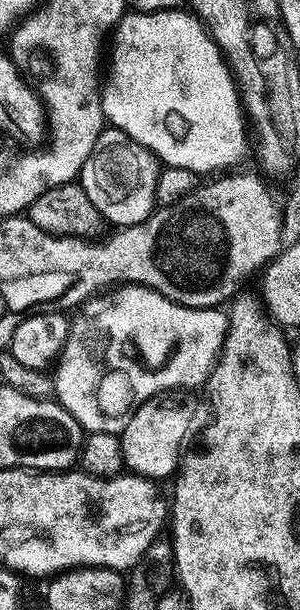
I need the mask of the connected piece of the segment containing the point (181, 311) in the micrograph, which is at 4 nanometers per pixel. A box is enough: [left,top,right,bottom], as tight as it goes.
[51,286,229,434]

